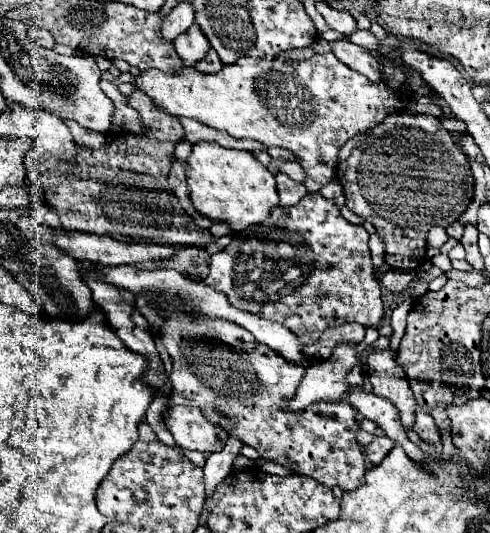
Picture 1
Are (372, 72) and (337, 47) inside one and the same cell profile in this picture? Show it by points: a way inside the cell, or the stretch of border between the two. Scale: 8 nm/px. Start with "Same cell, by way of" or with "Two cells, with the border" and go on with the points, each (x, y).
Same cell, by way of (359, 65)

